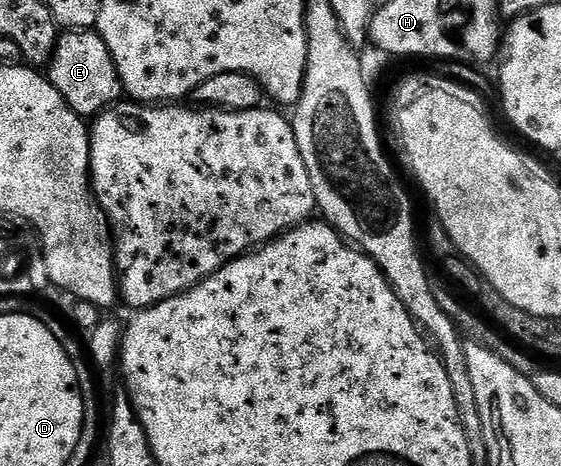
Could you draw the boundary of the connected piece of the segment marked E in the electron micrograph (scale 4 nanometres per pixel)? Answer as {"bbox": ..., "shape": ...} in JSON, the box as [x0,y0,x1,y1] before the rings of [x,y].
{"bbox":[45,29,125,117],"shape":[[[95,29],[64,30],[55,43],[55,52],[45,68],[45,74],[57,89],[57,93],[61,93],[67,104],[84,117],[94,117],[108,107],[114,107],[125,95],[117,65],[113,65],[113,57]]]}

